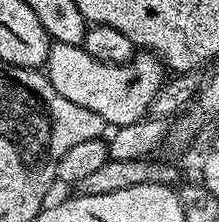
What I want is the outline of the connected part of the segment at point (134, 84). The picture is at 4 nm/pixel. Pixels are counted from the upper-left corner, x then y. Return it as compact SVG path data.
M57 41L53 42L48 54L46 74L50 85L54 85L66 101L74 101L74 105L98 113L98 117L102 117L105 125L112 129L145 118L155 95L166 82L164 64L151 53L133 54L129 63L103 63L90 57L83 46Z

